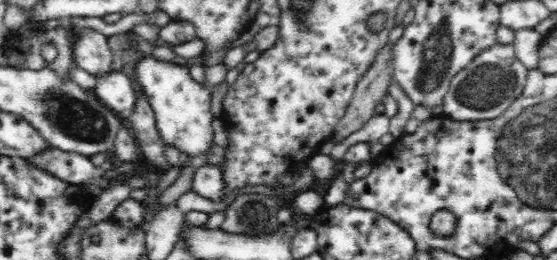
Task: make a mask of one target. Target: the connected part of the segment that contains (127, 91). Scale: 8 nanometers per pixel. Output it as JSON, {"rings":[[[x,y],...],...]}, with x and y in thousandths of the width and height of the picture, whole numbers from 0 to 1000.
{"rings":[[[217,273],[174,296],[171,369],[217,458],[239,435],[244,365],[233,304]]]}

